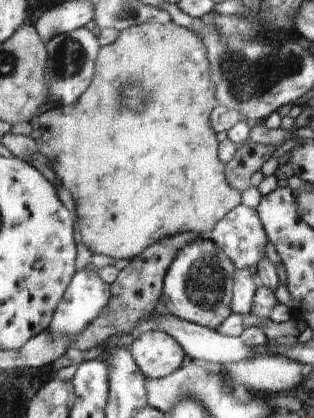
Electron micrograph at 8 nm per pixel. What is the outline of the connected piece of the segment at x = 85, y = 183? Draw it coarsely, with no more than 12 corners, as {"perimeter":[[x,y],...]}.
{"perimeter":[[128,28],[131,117],[33,118],[93,254],[136,259],[241,204],[205,41]]}

